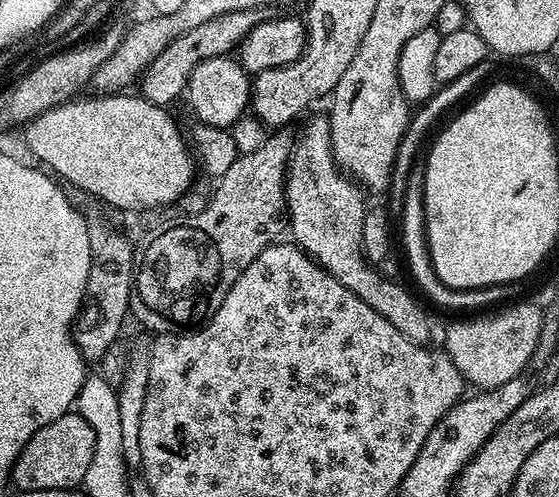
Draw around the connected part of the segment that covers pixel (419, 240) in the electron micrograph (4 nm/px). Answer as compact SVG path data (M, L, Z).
M417 159L415 163L410 167L410 179L406 183L406 195L404 196L404 206L400 209L398 214L398 220L400 220L400 229L398 225L398 233L404 236L404 253L408 256L408 265L406 261L406 269L412 272L412 277L414 280L420 284L419 292L429 297L436 305L441 305L444 309L478 309L474 311L488 311L493 307L500 307L505 304L508 300L507 297L511 295L513 286L511 284L507 285L487 285L481 289L451 289L446 283L442 283L438 279L438 275L434 271L432 266L432 257L428 253L428 232L424 226L424 167L425 162L423 160Z

